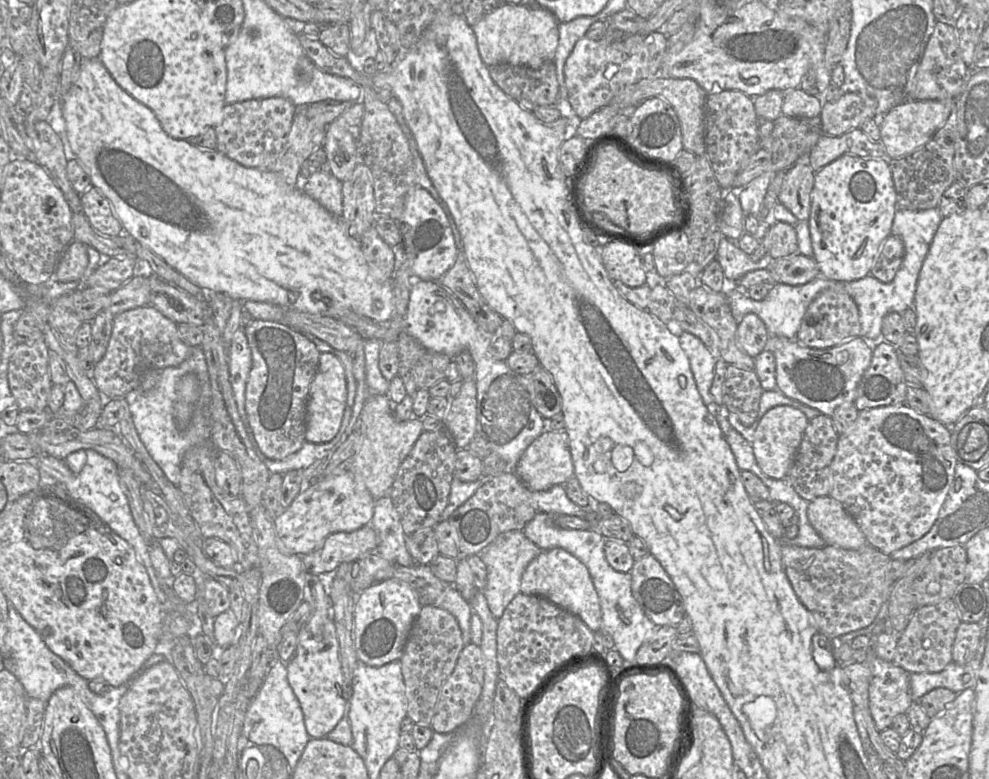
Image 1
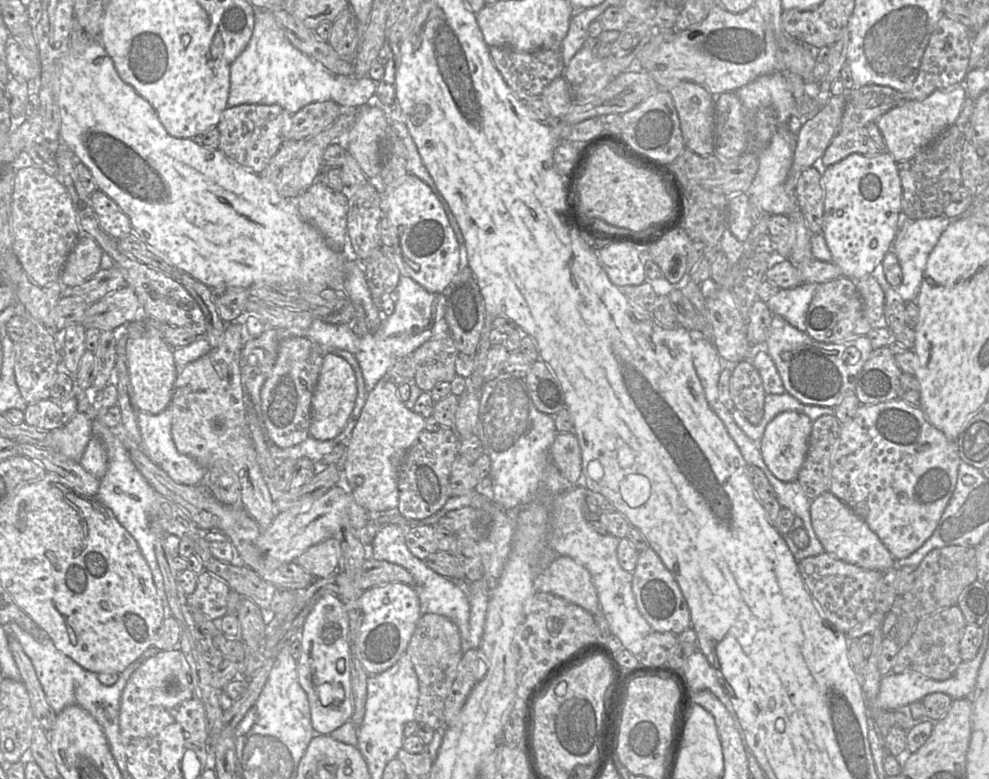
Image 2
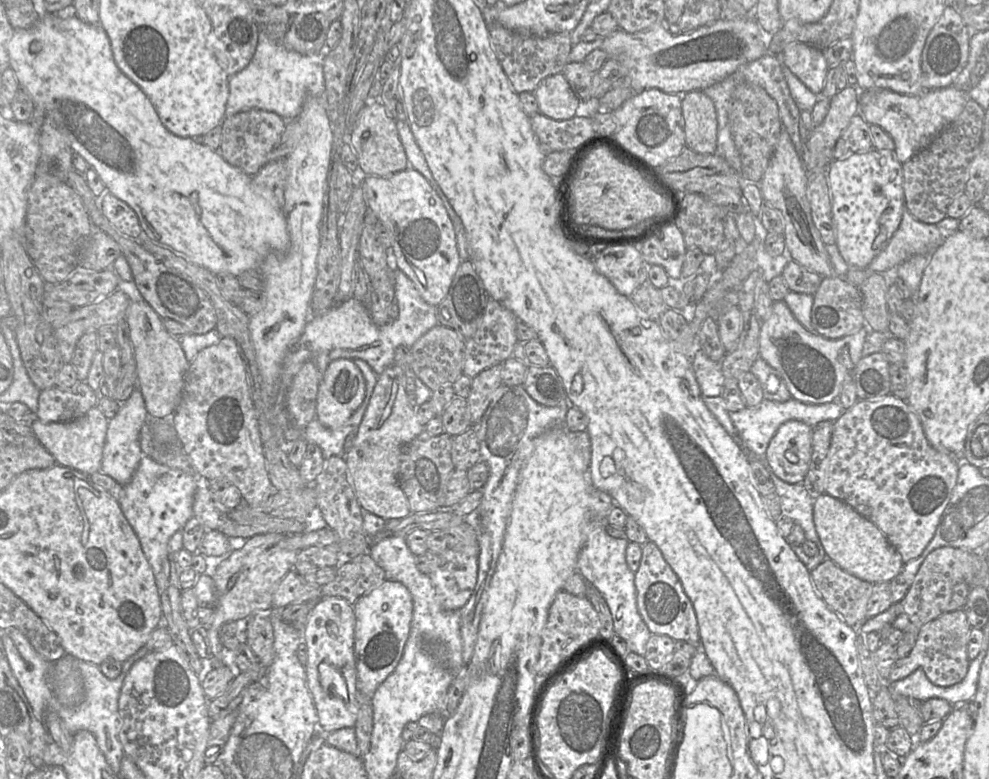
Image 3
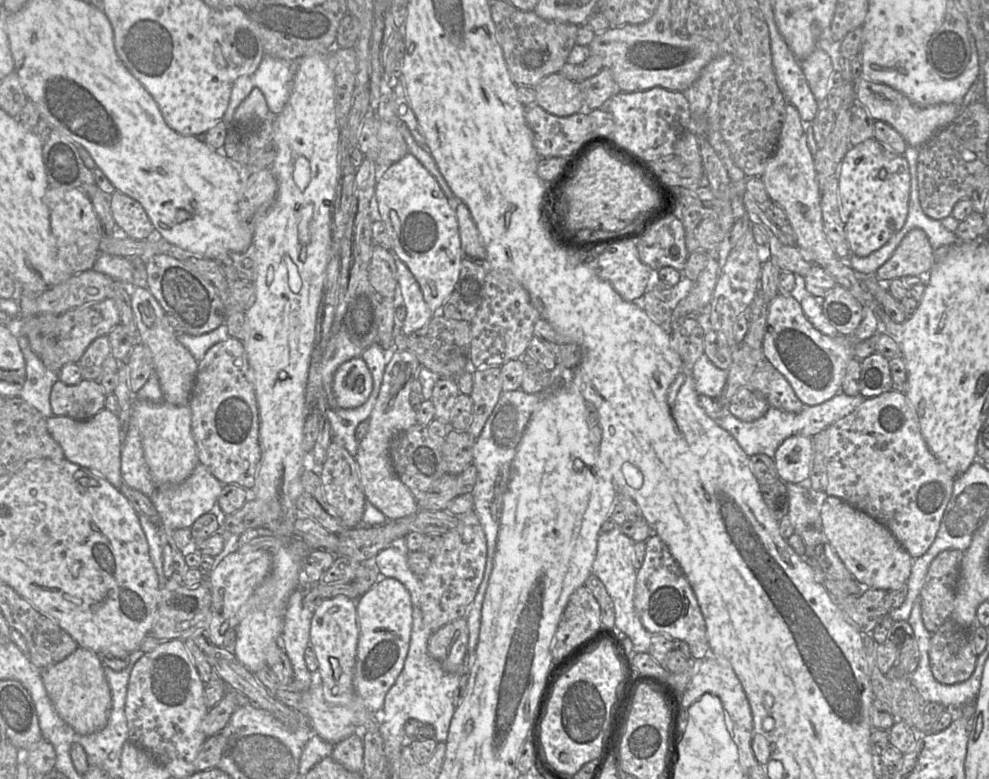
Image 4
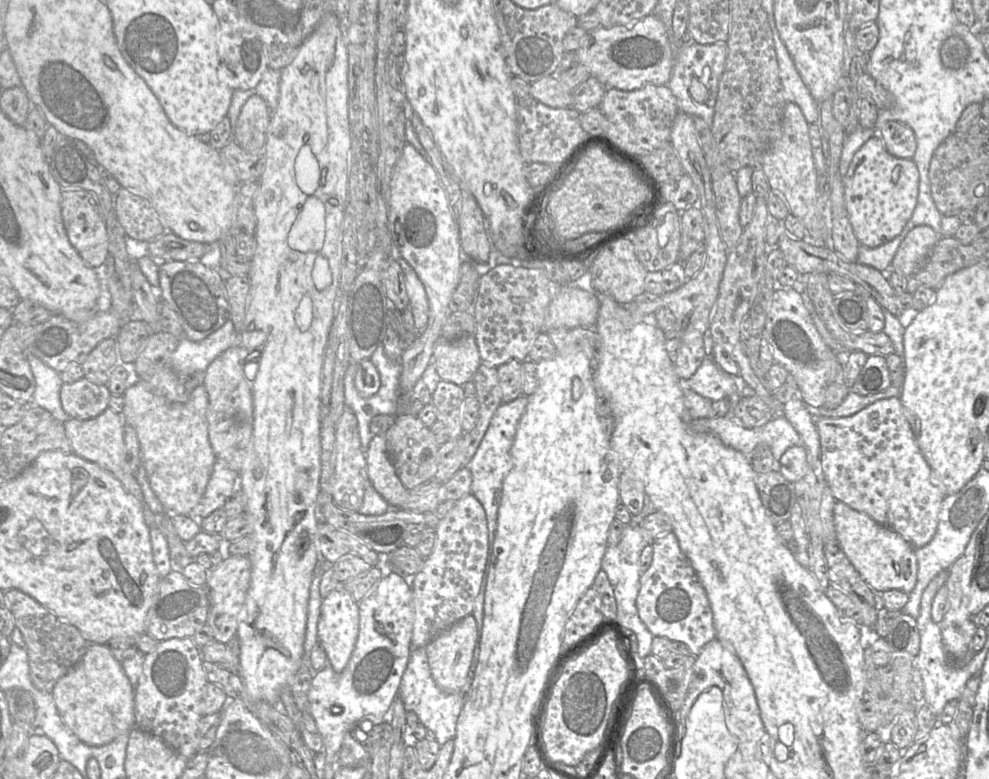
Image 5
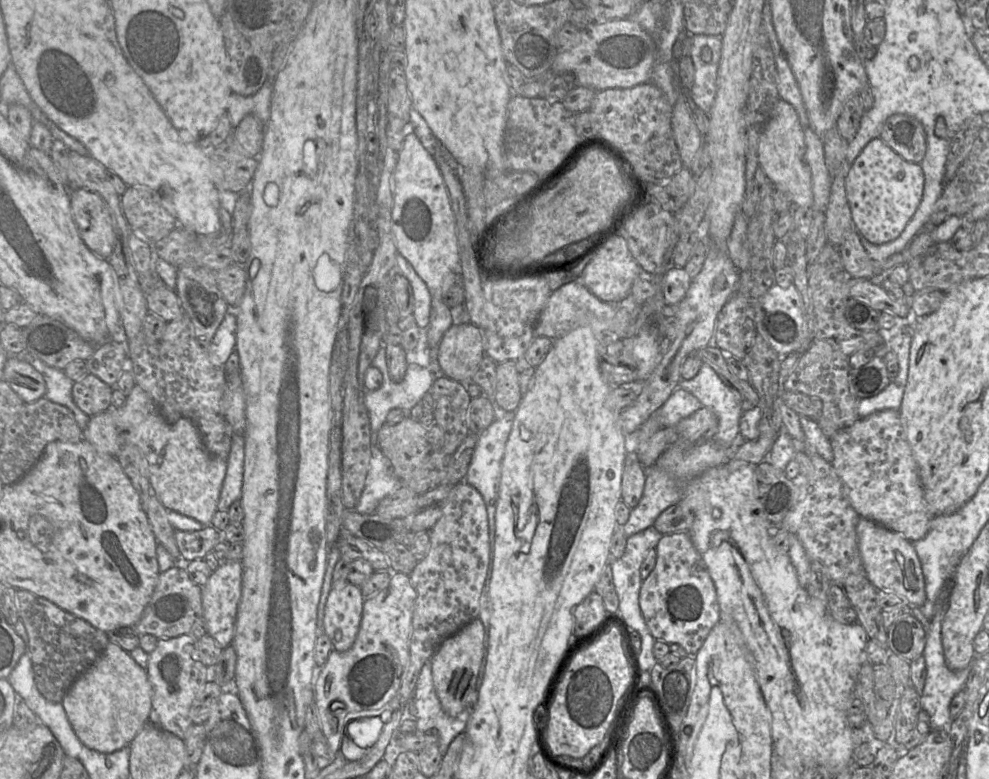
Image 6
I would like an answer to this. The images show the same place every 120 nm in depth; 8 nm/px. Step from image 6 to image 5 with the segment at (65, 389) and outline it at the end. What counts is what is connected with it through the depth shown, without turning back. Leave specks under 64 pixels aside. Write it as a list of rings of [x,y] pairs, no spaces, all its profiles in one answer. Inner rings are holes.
[[[31,353],[27,355],[27,360],[36,384],[30,404],[47,410],[53,417],[63,423],[71,419],[63,410],[60,401],[60,389],[63,385],[60,373]]]

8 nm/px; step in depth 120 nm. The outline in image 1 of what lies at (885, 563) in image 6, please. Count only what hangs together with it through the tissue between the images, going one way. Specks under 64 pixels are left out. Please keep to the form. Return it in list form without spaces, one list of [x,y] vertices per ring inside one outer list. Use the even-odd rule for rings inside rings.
[[[830,495],[809,502],[808,519],[827,545],[858,549],[867,539],[842,504]]]

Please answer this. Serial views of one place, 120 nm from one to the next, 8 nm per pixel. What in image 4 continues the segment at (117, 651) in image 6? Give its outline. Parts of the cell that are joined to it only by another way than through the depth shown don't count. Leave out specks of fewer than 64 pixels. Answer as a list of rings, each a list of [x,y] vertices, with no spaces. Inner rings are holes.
[[[78,647],[64,660],[40,671],[44,686],[62,719],[82,735],[105,727],[111,707],[111,691],[100,657],[87,648]]]

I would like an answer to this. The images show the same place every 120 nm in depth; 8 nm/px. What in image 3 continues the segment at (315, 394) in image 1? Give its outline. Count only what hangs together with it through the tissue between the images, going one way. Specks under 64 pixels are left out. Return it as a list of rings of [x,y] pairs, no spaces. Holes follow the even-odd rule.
[[[351,359],[333,360],[327,367],[318,385],[316,418],[329,429],[337,429],[345,424],[362,404],[366,393],[364,376]]]

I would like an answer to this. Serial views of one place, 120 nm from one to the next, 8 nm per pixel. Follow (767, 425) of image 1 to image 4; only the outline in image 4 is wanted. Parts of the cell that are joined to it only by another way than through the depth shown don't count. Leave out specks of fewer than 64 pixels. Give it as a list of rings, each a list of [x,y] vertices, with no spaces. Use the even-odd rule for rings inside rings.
[[[811,437],[787,438],[777,448],[773,460],[778,478],[784,483],[805,484],[812,465]]]

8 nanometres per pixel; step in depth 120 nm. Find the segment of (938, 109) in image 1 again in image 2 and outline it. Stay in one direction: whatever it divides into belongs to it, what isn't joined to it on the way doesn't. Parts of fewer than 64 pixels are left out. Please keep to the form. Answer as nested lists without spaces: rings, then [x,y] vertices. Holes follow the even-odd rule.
[[[958,84],[936,90],[923,100],[906,102],[887,111],[876,121],[885,140],[885,150],[897,163],[913,158],[956,122],[966,98],[964,85]]]

